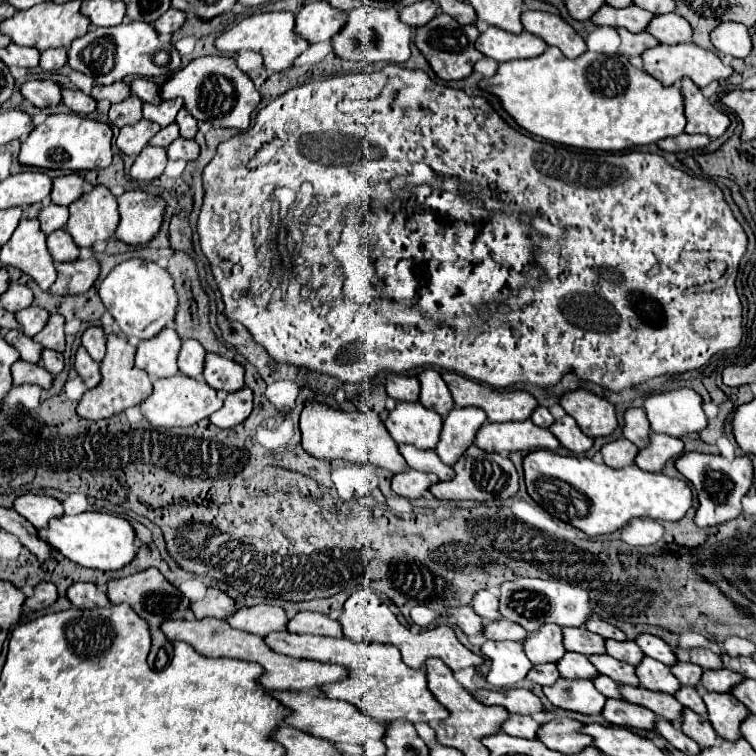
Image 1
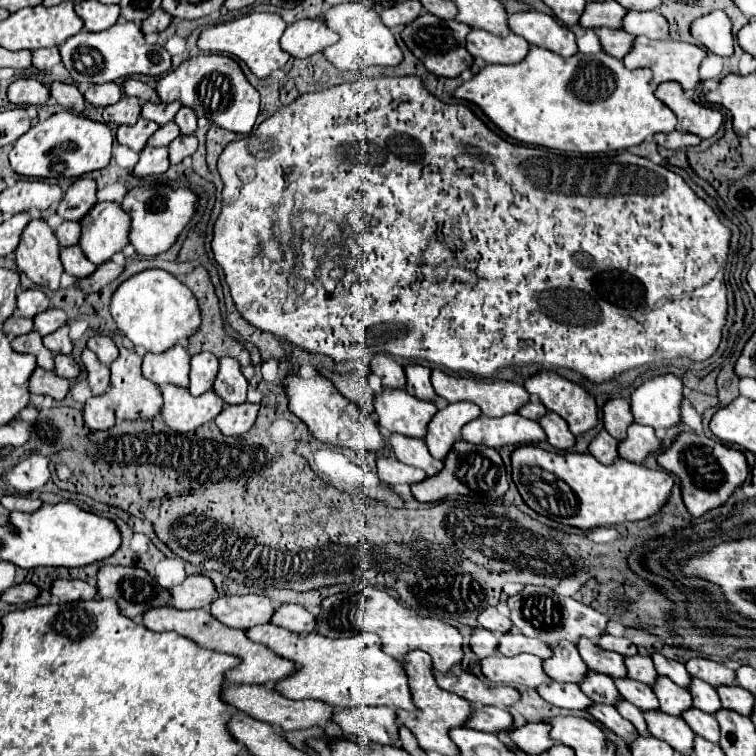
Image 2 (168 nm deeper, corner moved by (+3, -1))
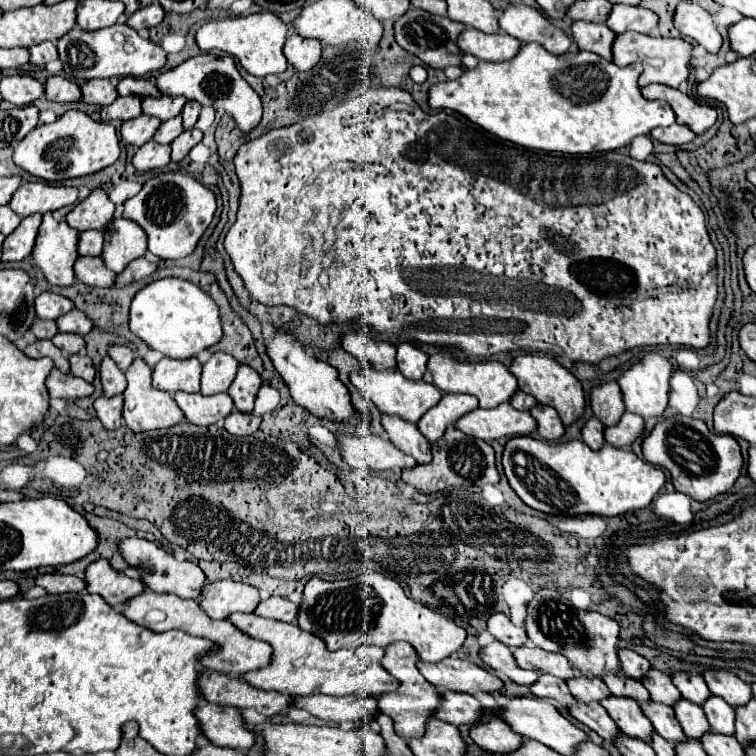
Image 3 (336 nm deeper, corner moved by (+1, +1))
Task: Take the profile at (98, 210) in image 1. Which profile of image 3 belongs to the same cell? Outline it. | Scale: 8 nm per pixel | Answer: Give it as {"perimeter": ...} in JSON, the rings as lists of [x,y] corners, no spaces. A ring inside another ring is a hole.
{"perimeter":[[[114,218],[112,230],[108,234],[110,242],[106,242],[102,260],[116,274],[124,272],[132,260],[144,256],[148,250],[146,232],[142,232],[142,228],[138,228],[138,224],[132,220]]]}

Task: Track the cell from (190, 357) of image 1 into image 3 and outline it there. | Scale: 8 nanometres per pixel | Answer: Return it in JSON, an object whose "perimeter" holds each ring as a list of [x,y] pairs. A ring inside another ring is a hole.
{"perimeter":[[[222,352],[212,354],[212,358],[204,364],[200,394],[212,396],[226,392],[236,378],[236,370],[238,370],[238,360],[234,360],[234,356]]]}

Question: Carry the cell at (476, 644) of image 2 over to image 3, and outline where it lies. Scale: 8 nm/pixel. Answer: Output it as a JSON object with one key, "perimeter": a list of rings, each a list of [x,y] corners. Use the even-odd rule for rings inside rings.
{"perimeter":[[[492,642],[490,646],[484,646],[480,652],[482,660],[498,674],[508,676],[510,680],[514,680],[516,684],[524,684],[524,686],[532,686],[534,682],[538,682],[538,674],[524,670],[516,664],[512,650],[506,648],[502,642]]]}

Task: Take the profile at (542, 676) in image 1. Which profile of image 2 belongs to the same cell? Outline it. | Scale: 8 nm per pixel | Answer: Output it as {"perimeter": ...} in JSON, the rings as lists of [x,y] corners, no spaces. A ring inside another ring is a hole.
{"perimeter":[[[550,680],[548,684],[542,684],[538,688],[538,694],[546,702],[550,702],[550,704],[554,704],[558,708],[586,710],[592,704],[592,700],[586,694],[582,694],[582,690],[576,684],[568,684],[568,682],[554,682],[554,680]]]}

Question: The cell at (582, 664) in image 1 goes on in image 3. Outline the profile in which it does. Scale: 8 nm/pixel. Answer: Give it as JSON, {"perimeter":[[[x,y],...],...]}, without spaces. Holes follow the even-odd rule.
{"perimeter":[[[612,696],[610,700],[602,700],[602,706],[626,736],[644,740],[646,744],[652,742],[654,726],[650,720],[646,720],[644,712],[638,708],[638,704],[634,704],[634,700],[618,700]]]}

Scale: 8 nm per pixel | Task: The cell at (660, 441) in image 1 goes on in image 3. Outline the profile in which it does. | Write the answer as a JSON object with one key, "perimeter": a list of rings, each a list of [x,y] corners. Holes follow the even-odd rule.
{"perimeter":[[[624,412],[618,424],[604,428],[604,440],[616,448],[630,446],[644,430],[644,420],[638,414]]]}

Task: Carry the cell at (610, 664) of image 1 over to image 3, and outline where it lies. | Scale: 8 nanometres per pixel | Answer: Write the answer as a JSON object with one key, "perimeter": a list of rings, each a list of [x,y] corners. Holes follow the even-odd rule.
{"perimeter":[[[646,704],[646,708],[642,708],[642,712],[652,720],[654,724],[654,730],[668,742],[676,744],[676,742],[684,742],[686,740],[686,734],[682,732],[676,716],[674,716],[674,710],[672,708],[666,708],[662,704]]]}

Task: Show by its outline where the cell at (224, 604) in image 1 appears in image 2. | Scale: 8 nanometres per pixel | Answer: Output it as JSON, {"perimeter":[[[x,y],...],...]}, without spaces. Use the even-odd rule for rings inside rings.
{"perimeter":[[[188,576],[172,590],[174,608],[178,610],[208,610],[216,598],[216,586],[208,576]]]}

